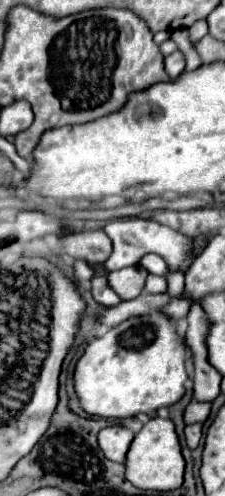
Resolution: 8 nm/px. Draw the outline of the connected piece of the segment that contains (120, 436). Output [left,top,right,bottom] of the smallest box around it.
[99,426,133,462]

